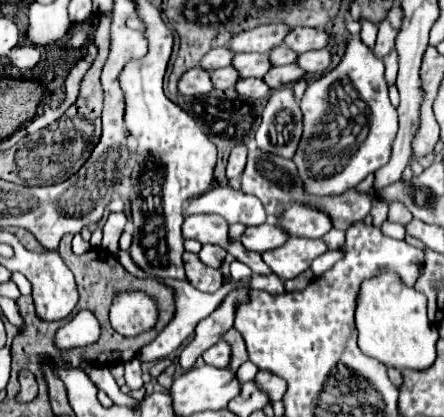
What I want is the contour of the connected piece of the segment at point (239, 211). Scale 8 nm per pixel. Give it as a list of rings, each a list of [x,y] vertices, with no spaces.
[[[231,186],[211,188],[209,192],[201,194],[195,200],[191,200],[187,204],[187,214],[219,214],[229,224],[231,222],[241,222],[245,226],[259,226],[259,224],[265,222],[265,208],[263,208],[263,204],[255,196],[247,196],[243,190],[233,190]]]

